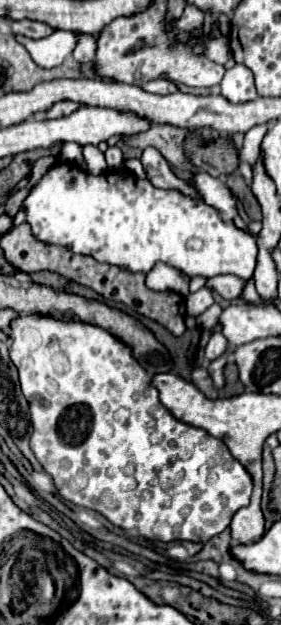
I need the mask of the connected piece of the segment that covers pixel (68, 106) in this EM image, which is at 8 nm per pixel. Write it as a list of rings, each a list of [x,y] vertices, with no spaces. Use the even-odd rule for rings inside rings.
[[[59,101],[45,115],[47,115],[47,119],[59,119],[59,117],[71,115],[75,109],[79,109],[79,105],[73,103],[73,101]]]

